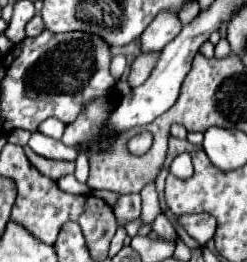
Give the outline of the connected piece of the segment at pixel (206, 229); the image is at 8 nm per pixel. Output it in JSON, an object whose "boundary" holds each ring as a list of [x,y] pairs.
{"boundary":[[[191,214],[191,216],[179,216],[177,222],[187,230],[191,238],[195,238],[199,244],[205,244],[215,234],[215,218],[209,214]]]}

